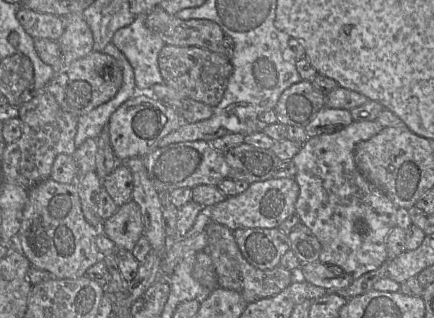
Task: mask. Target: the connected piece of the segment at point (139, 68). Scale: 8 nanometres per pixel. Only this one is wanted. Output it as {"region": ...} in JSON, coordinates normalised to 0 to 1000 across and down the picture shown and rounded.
{"region":[[[313,50],[300,79],[267,97],[258,135],[290,176],[306,214],[316,292],[378,261],[364,176],[382,138],[339,88],[334,50]]]}

